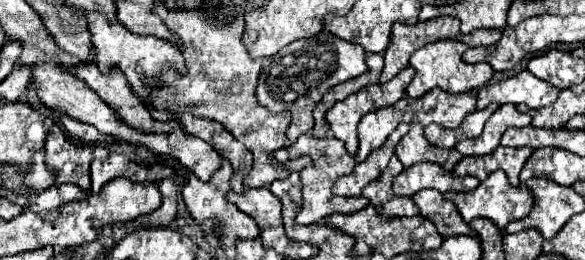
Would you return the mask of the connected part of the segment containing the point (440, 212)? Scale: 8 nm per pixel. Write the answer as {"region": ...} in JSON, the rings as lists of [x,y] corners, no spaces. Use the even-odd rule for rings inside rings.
{"region":[[[419,190],[413,196],[413,202],[419,206],[421,216],[429,218],[437,226],[439,234],[443,234],[445,238],[461,236],[461,234],[473,236],[473,230],[469,228],[469,224],[465,224],[461,214],[453,210],[453,202],[445,200],[439,190]]]}

